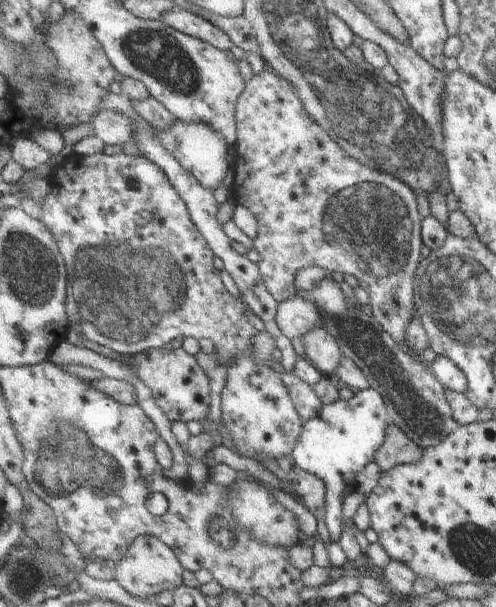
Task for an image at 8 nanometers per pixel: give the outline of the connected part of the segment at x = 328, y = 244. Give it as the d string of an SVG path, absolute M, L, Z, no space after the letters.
M262 71L247 82L237 104L237 136L232 194L237 204L250 210L259 222L256 249L261 261L258 264L270 294L279 303L294 298L296 272L304 268L320 266L331 272L350 274L369 294L372 315L416 362L422 364L404 338L415 310L414 278L417 277L420 248L416 192L388 170L369 166L346 154L306 112L298 88L274 72Z

